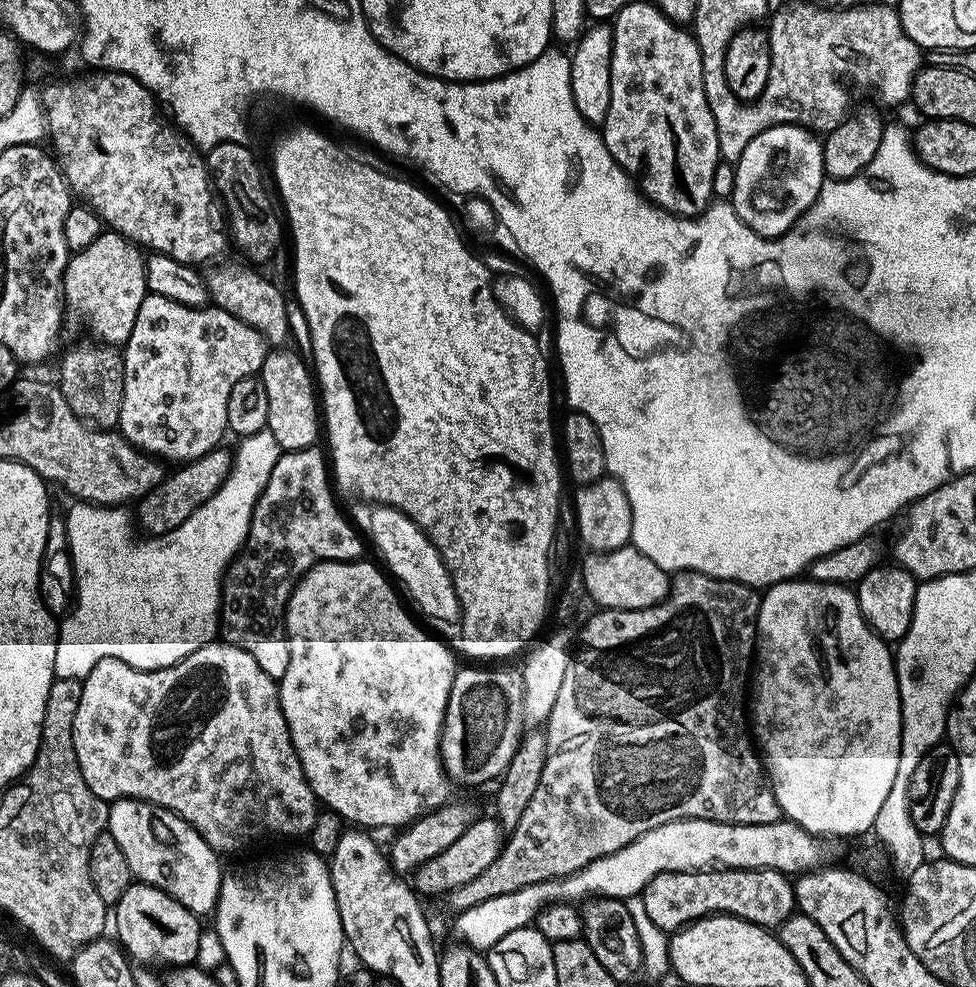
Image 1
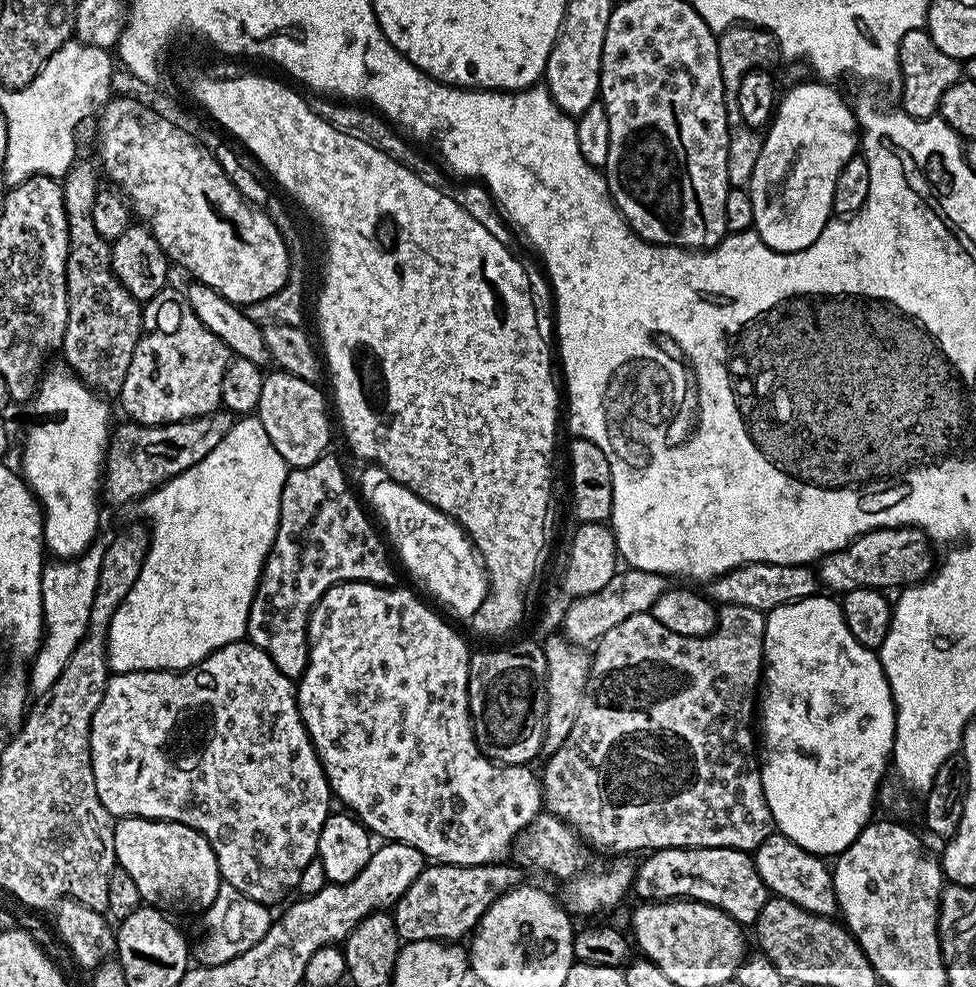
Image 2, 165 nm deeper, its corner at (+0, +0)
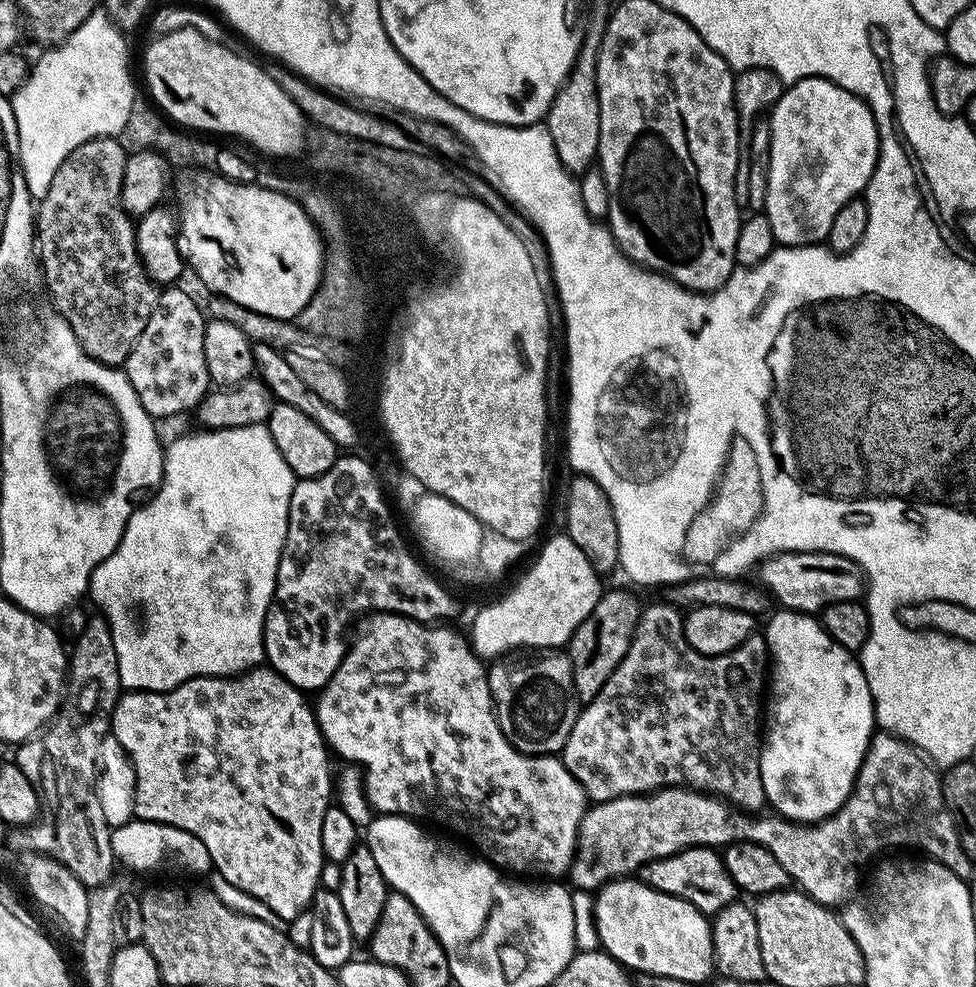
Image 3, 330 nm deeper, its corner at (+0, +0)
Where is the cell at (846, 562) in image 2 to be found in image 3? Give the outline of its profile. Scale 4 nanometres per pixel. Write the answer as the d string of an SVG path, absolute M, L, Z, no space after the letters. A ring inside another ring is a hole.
M777 552L759 565L759 583L781 609L819 614L834 602L860 600L866 592L864 573L850 558L829 552Z

